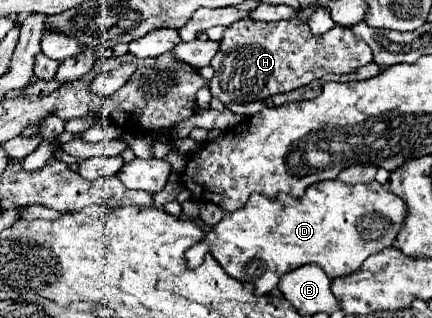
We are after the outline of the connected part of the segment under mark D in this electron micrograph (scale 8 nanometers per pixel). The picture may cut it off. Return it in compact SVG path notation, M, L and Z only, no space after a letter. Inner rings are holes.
M339 180L317 182L307 188L303 198L279 194L277 200L271 200L253 194L247 206L227 212L203 242L187 250L185 258L195 268L211 252L229 276L255 284L255 294L263 296L273 292L287 272L305 264L319 264L329 278L359 270L371 254L395 244L407 214L407 204L379 182L355 186Z

